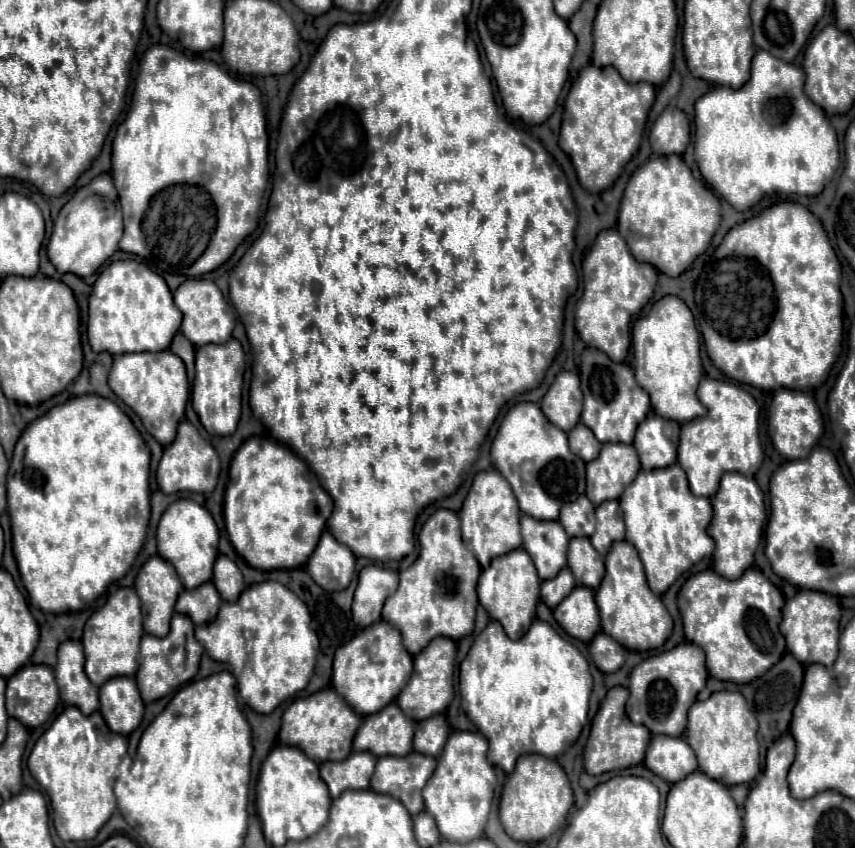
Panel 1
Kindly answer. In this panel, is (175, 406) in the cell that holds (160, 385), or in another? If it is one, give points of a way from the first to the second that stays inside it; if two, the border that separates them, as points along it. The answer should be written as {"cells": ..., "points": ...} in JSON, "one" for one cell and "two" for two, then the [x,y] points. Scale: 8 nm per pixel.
{"cells":"one","points":[[170,392]]}

